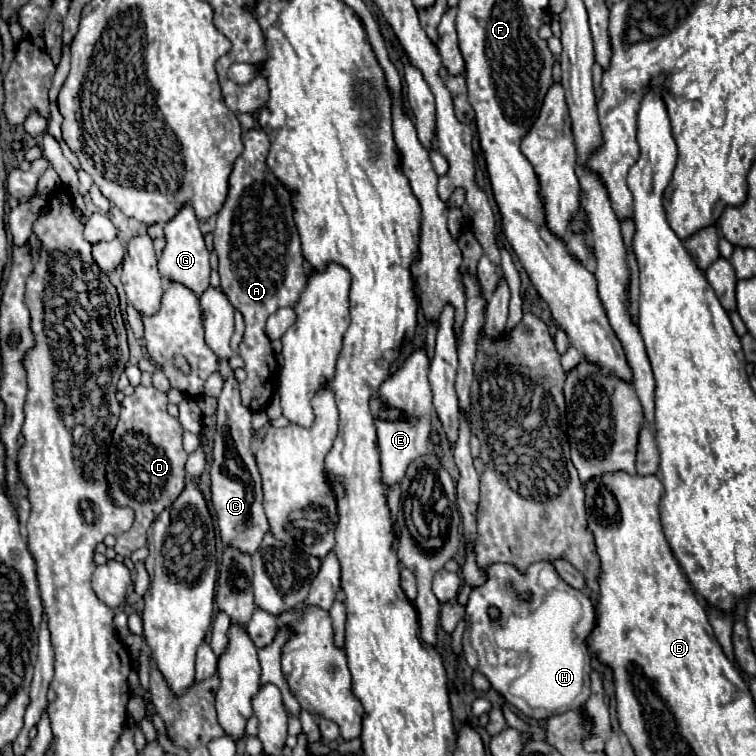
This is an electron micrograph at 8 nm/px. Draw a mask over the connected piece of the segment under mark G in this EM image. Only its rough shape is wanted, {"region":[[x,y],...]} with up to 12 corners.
{"region":[[190,206],[164,224],[158,270],[196,296],[210,286],[204,236]]}

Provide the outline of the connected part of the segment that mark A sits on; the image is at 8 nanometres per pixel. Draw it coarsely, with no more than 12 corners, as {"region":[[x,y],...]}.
{"region":[[244,132],[214,248],[246,324],[242,404],[268,408],[280,370],[264,332],[308,278],[290,192]]}

